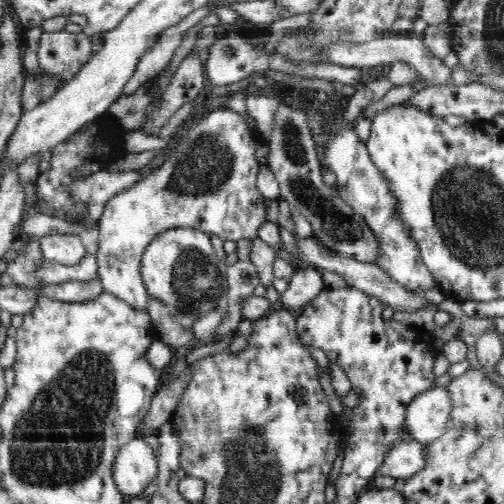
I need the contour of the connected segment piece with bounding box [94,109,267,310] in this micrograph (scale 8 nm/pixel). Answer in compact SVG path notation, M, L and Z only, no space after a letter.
M220 109L204 115L194 115L179 137L176 148L160 166L130 188L120 191L105 204L100 219L97 259L98 280L104 290L123 300L132 308L148 308L148 291L141 277L141 260L146 247L160 232L170 228L195 228L209 235L225 240L254 240L258 237L258 228L266 222L265 196L256 188L256 176L260 165L256 161L256 144L263 137L251 130L240 114Z

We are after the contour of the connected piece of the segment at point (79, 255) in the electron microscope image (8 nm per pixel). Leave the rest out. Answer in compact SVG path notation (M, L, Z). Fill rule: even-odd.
M51 234L38 238L45 261L62 265L79 264L87 252L76 234Z

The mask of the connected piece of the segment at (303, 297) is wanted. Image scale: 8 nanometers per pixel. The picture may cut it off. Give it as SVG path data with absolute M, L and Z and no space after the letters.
M298 267L289 280L288 288L278 294L277 308L284 308L287 311L302 308L316 298L320 291L326 289L321 273L321 270L314 267Z

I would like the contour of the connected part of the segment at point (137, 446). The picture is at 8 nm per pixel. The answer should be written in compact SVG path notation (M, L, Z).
M142 436L120 447L113 466L113 480L120 493L130 498L140 495L159 472L154 450Z

